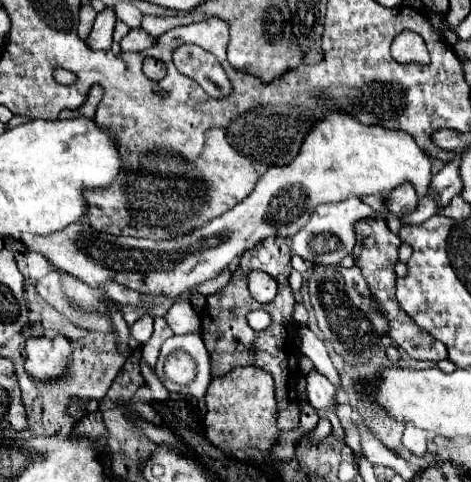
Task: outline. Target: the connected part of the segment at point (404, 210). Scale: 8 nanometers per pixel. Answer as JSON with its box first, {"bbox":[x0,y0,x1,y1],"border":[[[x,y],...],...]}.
{"bbox":[382,183,418,215],"border":[[[404,183],[404,185],[392,189],[392,191],[388,193],[388,197],[384,197],[382,201],[384,201],[384,205],[388,207],[388,211],[390,211],[392,215],[408,215],[408,213],[412,213],[412,211],[416,209],[416,205],[418,205],[416,191],[414,191],[414,187],[412,187],[410,183]]]}

